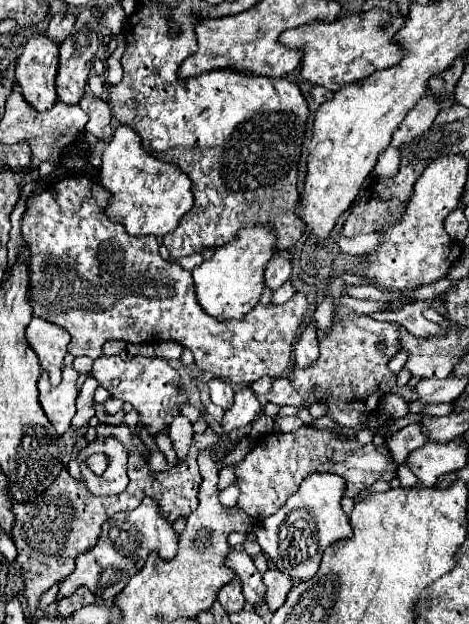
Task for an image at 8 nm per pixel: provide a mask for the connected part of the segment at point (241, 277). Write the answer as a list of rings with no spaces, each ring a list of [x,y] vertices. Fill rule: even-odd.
[[[246,224],[238,230],[234,240],[214,248],[212,258],[192,270],[200,306],[218,320],[242,318],[246,312],[250,312],[258,304],[264,290],[266,264],[278,254],[276,242],[278,236],[266,224]]]

